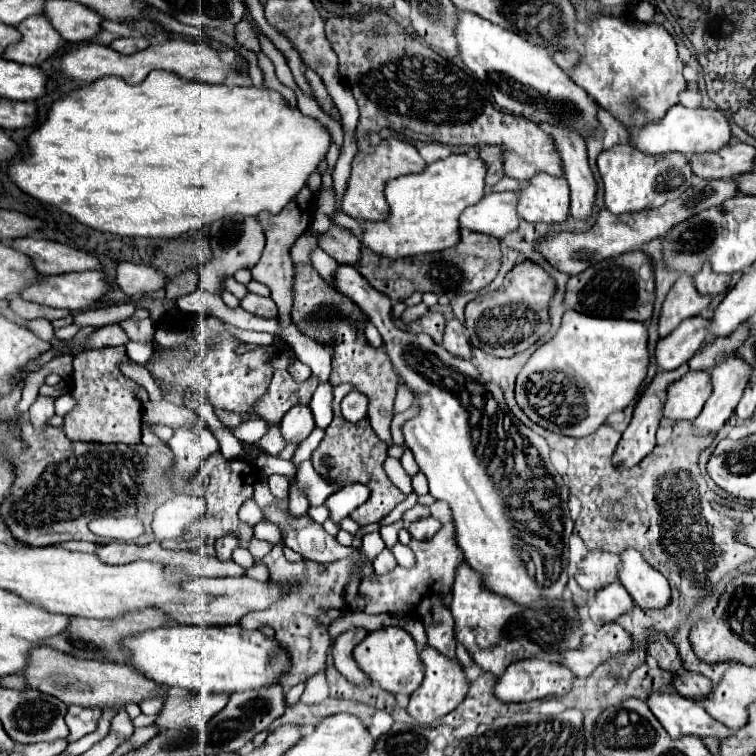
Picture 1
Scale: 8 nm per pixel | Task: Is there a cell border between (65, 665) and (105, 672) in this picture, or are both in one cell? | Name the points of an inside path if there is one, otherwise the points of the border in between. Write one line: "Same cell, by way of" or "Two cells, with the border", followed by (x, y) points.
Same cell, by way of (85, 673)

